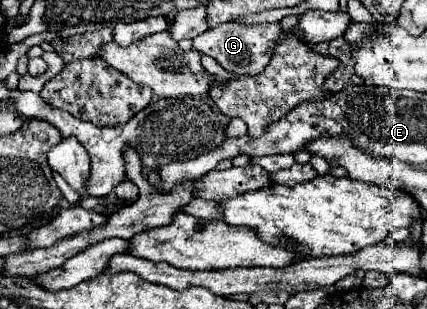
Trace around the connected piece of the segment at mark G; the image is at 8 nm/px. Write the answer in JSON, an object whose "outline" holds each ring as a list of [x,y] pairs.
{"outline":[[[223,22],[215,28],[205,30],[193,40],[193,48],[215,58],[227,72],[237,72],[241,76],[245,74],[259,74],[269,64],[269,58],[273,54],[273,46],[279,40],[279,26],[277,24],[239,24],[239,22]]]}

